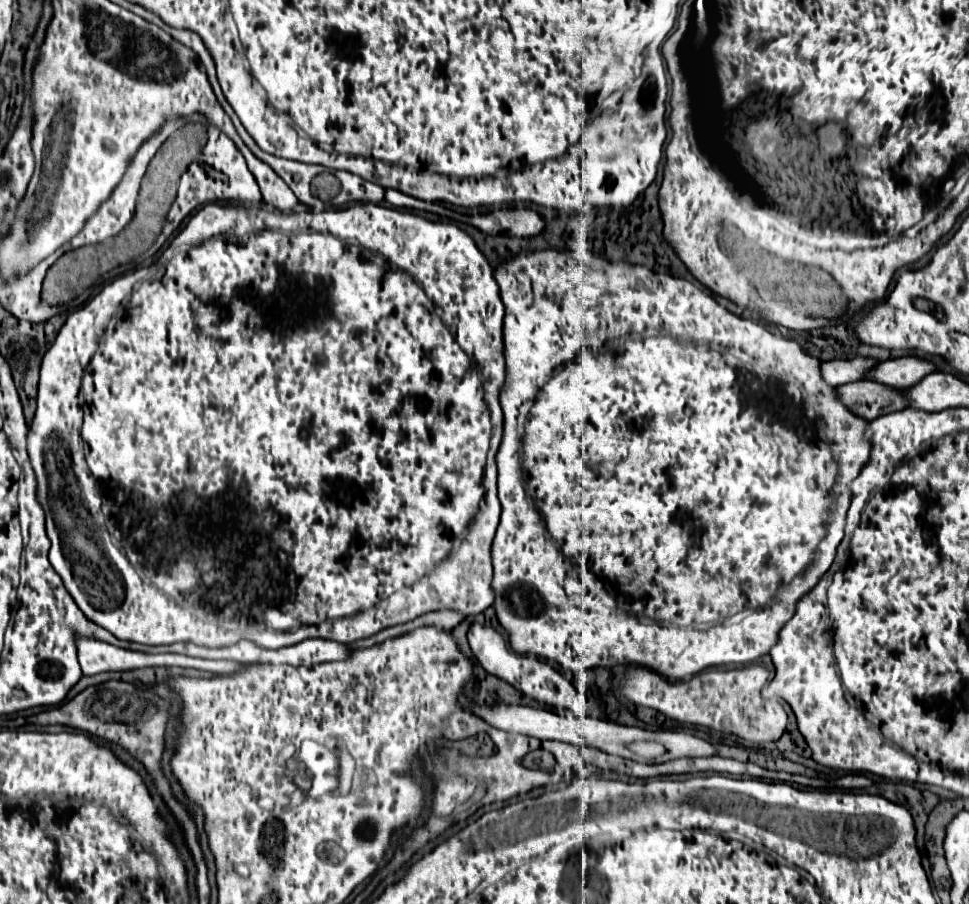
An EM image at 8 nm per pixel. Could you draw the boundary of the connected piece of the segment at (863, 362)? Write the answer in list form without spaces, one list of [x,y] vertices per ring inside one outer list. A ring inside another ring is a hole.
[[[853,358],[853,360],[831,360],[821,364],[821,374],[827,384],[841,386],[849,382],[859,382],[865,378],[867,370],[877,366],[879,362],[875,358]]]

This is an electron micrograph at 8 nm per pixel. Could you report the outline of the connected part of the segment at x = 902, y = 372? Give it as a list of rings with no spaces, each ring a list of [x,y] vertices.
[[[905,356],[905,358],[881,362],[875,370],[869,372],[867,380],[875,380],[875,382],[881,382],[881,384],[887,384],[893,388],[909,388],[909,386],[921,382],[921,378],[925,378],[925,374],[931,374],[937,370],[939,368],[925,358]]]

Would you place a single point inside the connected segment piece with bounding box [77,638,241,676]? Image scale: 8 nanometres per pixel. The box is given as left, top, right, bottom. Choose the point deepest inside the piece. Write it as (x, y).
(95, 656)

